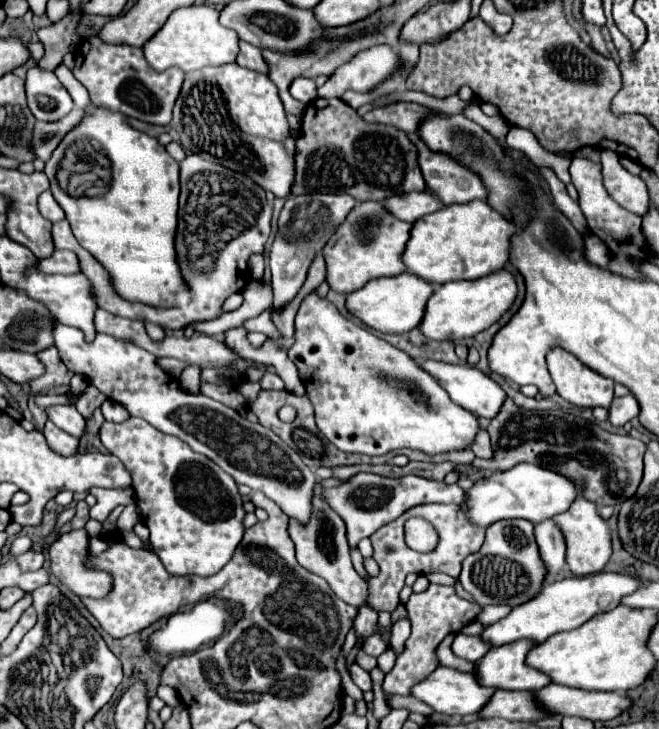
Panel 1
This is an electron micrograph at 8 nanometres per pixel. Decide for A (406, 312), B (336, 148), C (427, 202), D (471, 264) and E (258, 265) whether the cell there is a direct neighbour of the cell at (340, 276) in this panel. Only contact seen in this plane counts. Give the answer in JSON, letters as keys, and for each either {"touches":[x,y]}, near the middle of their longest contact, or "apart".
{"A":{"touches":[373,279]},"B":{"touches":[369,200]},"C":{"touches":[393,215]},"D":{"touches":[405,247]},"E":"apart"}

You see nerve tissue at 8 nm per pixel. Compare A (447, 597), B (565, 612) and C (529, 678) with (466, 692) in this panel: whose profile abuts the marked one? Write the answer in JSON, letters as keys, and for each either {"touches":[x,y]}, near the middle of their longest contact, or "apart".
{"A":{"touches":[421,679]},"B":"apart","C":{"touches":[481,684]}}

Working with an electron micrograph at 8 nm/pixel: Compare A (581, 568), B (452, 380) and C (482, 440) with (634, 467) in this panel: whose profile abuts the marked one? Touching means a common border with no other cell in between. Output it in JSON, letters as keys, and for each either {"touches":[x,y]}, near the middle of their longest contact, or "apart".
{"A":{"touches":[589,500]},"B":{"touches":[500,409]},"C":{"touches":[486,458]}}

